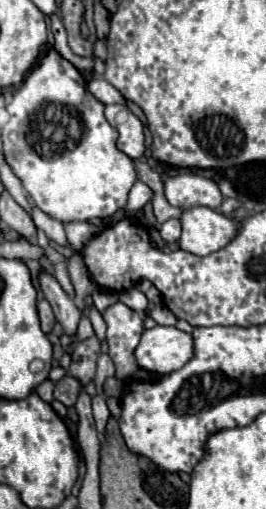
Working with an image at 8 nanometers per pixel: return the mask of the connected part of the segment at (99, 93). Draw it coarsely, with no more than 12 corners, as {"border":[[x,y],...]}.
{"border":[[103,79],[89,81],[89,91],[103,105],[125,103],[115,87]]}

